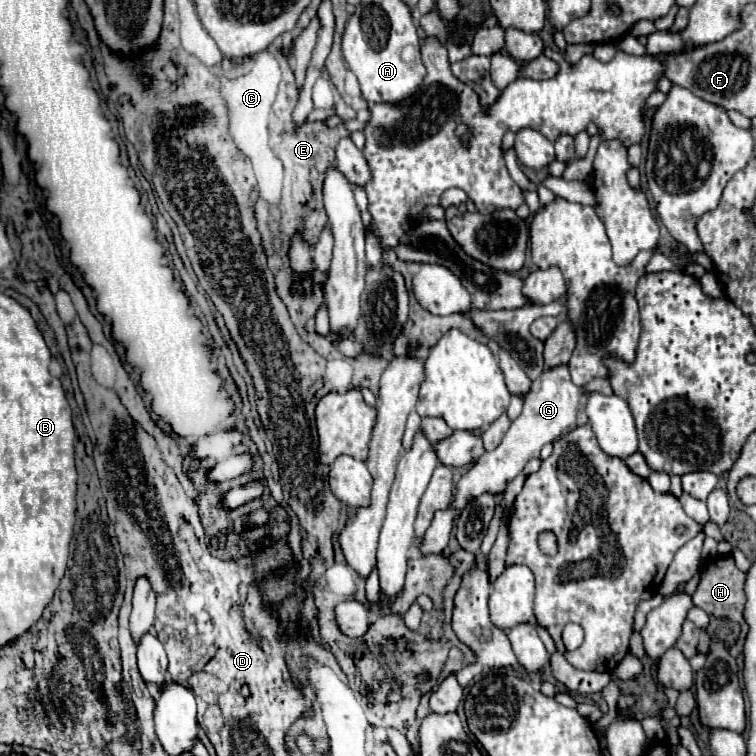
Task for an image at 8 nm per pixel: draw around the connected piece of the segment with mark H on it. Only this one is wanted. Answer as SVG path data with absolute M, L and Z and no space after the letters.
M718 556L716 560L712 560L712 562L708 562L708 564L704 566L700 586L698 586L696 594L692 596L694 604L696 604L698 608L706 610L708 614L712 614L712 616L716 616L716 618L730 618L730 620L740 622L742 632L740 632L740 638L736 640L736 644L730 648L732 656L738 656L738 654L742 652L744 640L746 640L746 634L748 634L748 624L746 624L746 620L744 620L744 604L746 604L744 582L746 582L746 574L742 572L742 582L740 582L740 570L736 568L734 558L730 558L730 556Z

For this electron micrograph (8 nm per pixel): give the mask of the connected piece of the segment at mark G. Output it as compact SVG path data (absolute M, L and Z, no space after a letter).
M566 366L542 372L542 376L538 376L532 382L532 390L524 398L524 410L512 422L512 426L506 432L502 444L496 450L492 450L492 452L484 452L472 464L472 468L460 478L458 488L456 488L456 496L452 498L450 506L446 510L438 510L434 514L432 524L424 532L424 538L422 538L420 546L418 546L420 554L428 556L428 554L444 552L444 548L448 546L448 538L450 538L450 532L454 528L454 522L458 520L458 516L466 508L466 504L470 504L474 498L482 496L484 492L490 492L490 494L504 492L506 484L510 480L514 480L522 472L526 462L530 458L540 456L540 448L544 444L554 442L562 432L566 432L576 422L578 400L580 400L580 388L570 380L570 374L568 374Z

